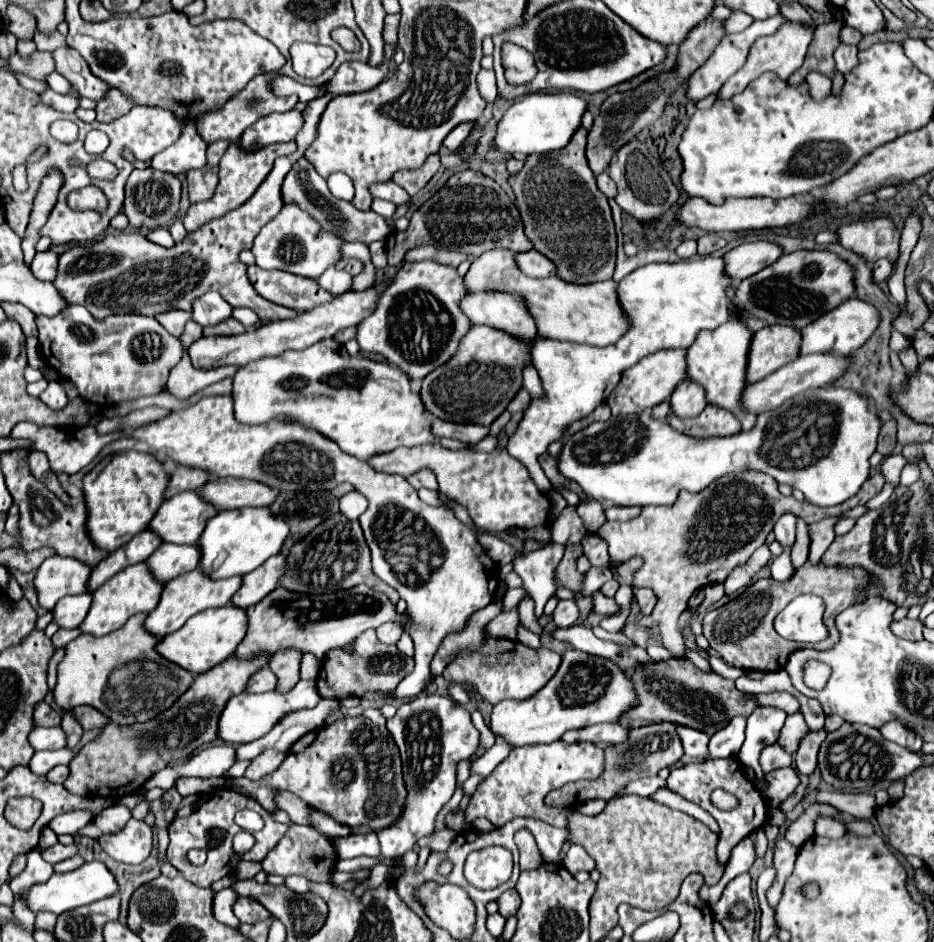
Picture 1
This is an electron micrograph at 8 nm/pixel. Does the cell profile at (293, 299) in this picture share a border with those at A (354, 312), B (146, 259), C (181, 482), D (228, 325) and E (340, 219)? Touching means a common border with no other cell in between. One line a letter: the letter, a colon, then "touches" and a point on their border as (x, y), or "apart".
A: touches (317, 306)
B: touches (265, 297)
C: apart
D: apart
E: apart

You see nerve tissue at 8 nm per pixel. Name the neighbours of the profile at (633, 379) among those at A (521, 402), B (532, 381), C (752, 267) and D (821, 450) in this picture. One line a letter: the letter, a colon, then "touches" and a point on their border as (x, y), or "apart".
A: apart
B: apart
C: apart
D: touches (631, 413)

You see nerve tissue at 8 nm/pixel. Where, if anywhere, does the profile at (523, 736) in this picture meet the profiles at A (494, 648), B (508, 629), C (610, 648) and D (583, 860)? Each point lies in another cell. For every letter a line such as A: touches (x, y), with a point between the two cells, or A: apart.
A: touches (537, 690)
B: apart
C: touches (593, 655)
D: apart

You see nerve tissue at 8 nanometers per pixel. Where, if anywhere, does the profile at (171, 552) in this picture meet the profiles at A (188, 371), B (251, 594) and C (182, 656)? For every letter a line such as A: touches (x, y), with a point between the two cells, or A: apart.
A: apart
B: apart
C: apart

